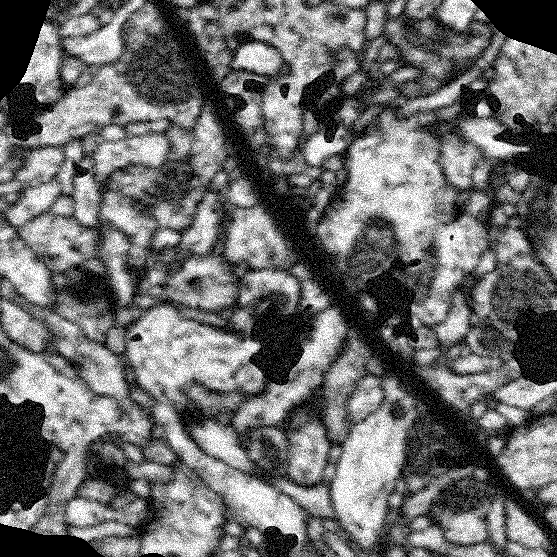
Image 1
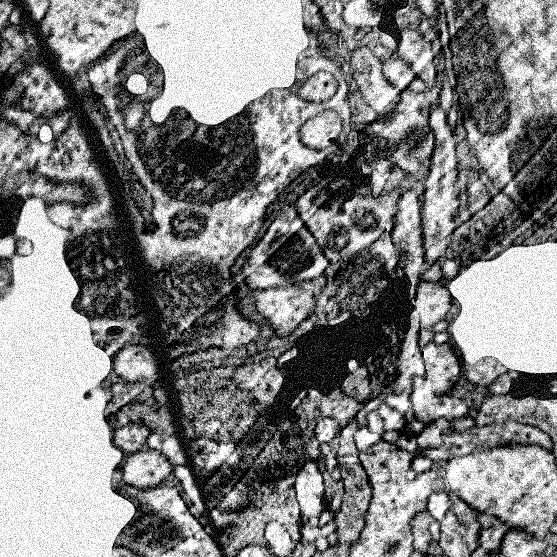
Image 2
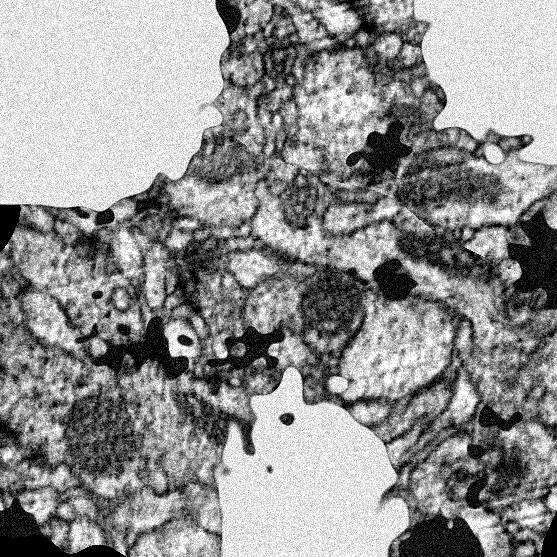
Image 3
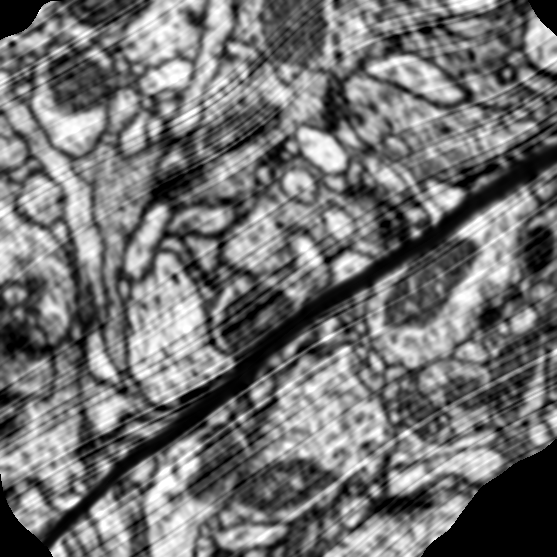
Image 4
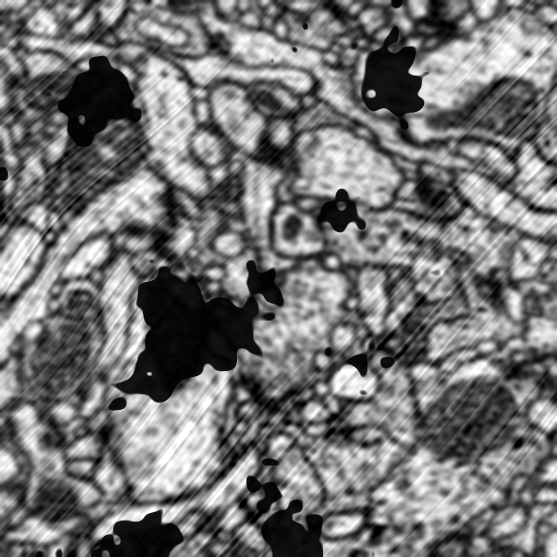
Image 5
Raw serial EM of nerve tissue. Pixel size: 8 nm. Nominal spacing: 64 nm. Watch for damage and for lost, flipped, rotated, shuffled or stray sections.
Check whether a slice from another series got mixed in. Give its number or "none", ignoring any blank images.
2

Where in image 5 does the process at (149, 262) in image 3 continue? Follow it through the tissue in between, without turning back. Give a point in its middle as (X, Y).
(314, 412)

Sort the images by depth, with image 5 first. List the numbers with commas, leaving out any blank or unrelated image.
5, 1, 4, 3

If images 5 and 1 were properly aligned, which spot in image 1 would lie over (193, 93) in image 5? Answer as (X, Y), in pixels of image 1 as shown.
(335, 473)

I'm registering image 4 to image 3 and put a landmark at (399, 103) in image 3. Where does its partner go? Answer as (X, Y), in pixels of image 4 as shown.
(301, 487)

